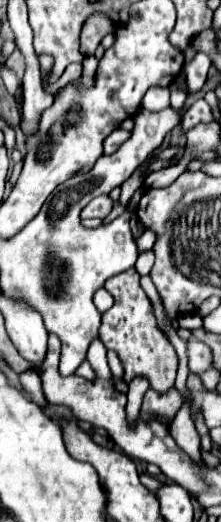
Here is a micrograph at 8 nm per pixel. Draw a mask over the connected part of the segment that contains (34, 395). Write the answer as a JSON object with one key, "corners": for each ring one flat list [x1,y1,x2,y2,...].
{"corners":[[34,371,20,375,20,383,22,383,22,393,28,395,30,401,34,401,38,407,46,405,44,393,40,391,40,379,38,379,38,375]]}

